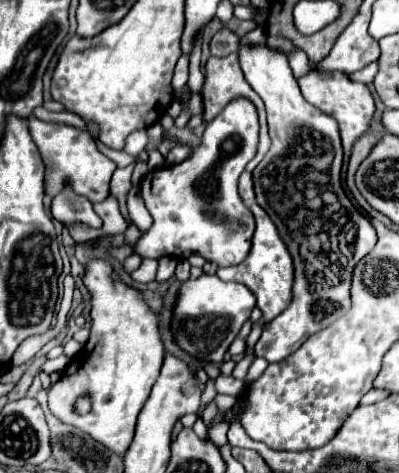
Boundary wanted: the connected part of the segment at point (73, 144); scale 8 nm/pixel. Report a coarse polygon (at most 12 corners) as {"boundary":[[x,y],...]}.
{"boundary":[[28,117],[46,195],[110,195],[116,163],[68,125]]}

